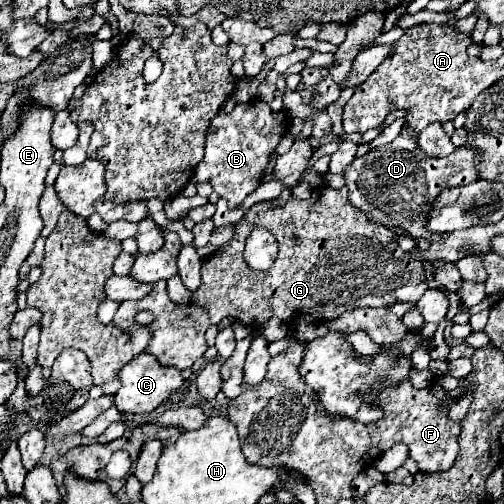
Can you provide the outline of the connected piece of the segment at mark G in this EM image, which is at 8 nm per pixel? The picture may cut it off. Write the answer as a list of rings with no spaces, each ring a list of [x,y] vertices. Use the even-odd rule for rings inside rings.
[[[321,185],[315,187],[311,197],[305,201],[291,197],[283,207],[255,203],[235,225],[233,239],[203,261],[201,285],[193,291],[193,301],[201,307],[207,307],[211,323],[219,323],[223,317],[233,317],[249,329],[257,329],[271,317],[277,317],[289,325],[295,325],[299,321],[317,323],[321,319],[335,319],[341,313],[353,311],[357,307],[383,307],[397,301],[417,303],[425,291],[425,267],[419,259],[413,259],[409,253],[401,251],[399,235],[387,227],[377,227],[363,213],[359,213],[359,209],[349,203],[345,187],[331,189],[327,185]],[[255,225],[263,225],[265,229],[275,233],[275,239],[279,243],[279,257],[267,273],[253,271],[243,263],[243,243],[247,239],[247,233]]]

